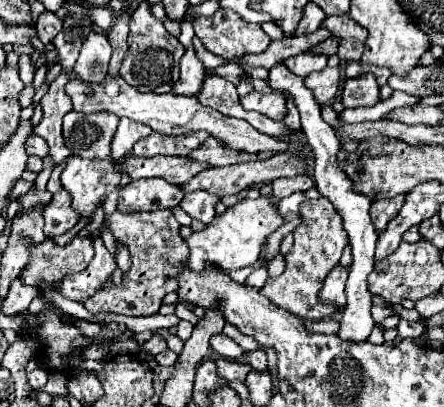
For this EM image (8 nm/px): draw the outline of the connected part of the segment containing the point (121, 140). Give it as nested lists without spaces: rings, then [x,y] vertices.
[[[121,118],[119,128],[115,132],[115,138],[111,142],[111,154],[117,160],[117,156],[125,156],[125,152],[131,152],[133,144],[141,138],[147,138],[151,134],[151,128],[145,124],[137,124],[129,118]]]

